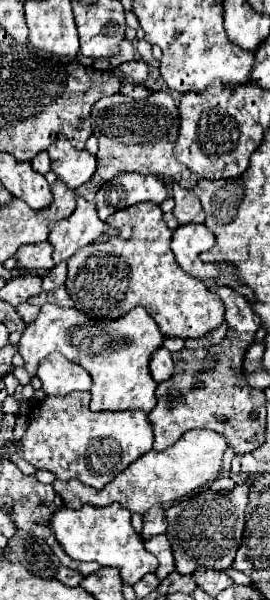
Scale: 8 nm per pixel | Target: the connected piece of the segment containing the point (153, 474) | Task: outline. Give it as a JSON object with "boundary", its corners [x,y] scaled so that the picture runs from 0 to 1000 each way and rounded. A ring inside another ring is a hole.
{"boundary":[[[700,717],[611,753],[559,750],[515,767],[500,767],[463,787],[448,787],[419,803],[404,803],[367,820],[337,817],[330,810],[307,810],[293,800],[256,800],[256,803],[204,800],[196,813],[256,847],[293,847],[315,837],[344,843],[404,843],[411,837],[441,837],[470,850],[537,857],[574,840],[626,843],[656,830],[700,825],[730,813],[804,800],[804,793],[819,790],[833,747],[841,747],[841,730],[826,730],[826,723],[796,717]]]}

